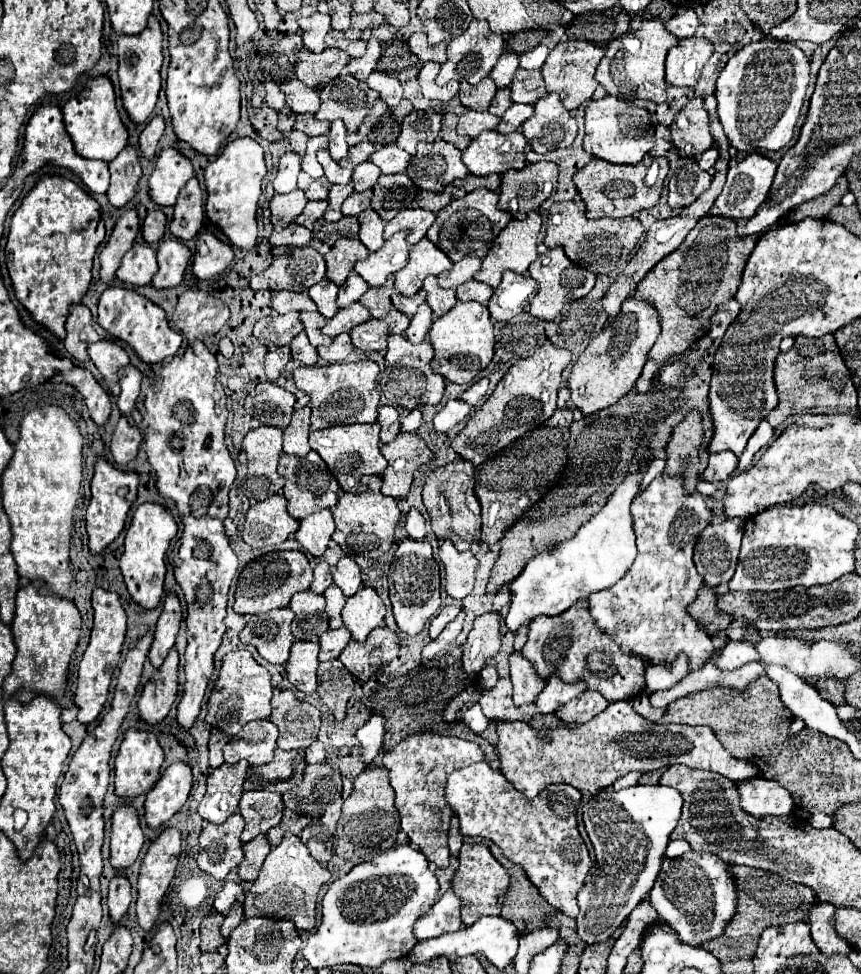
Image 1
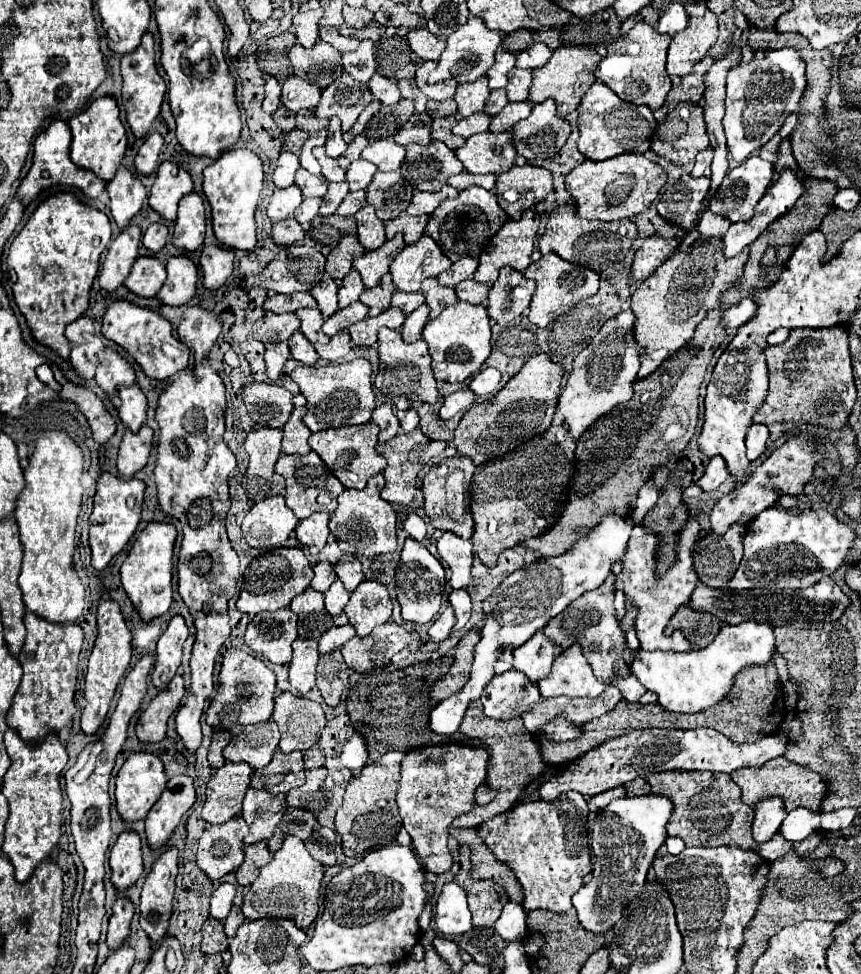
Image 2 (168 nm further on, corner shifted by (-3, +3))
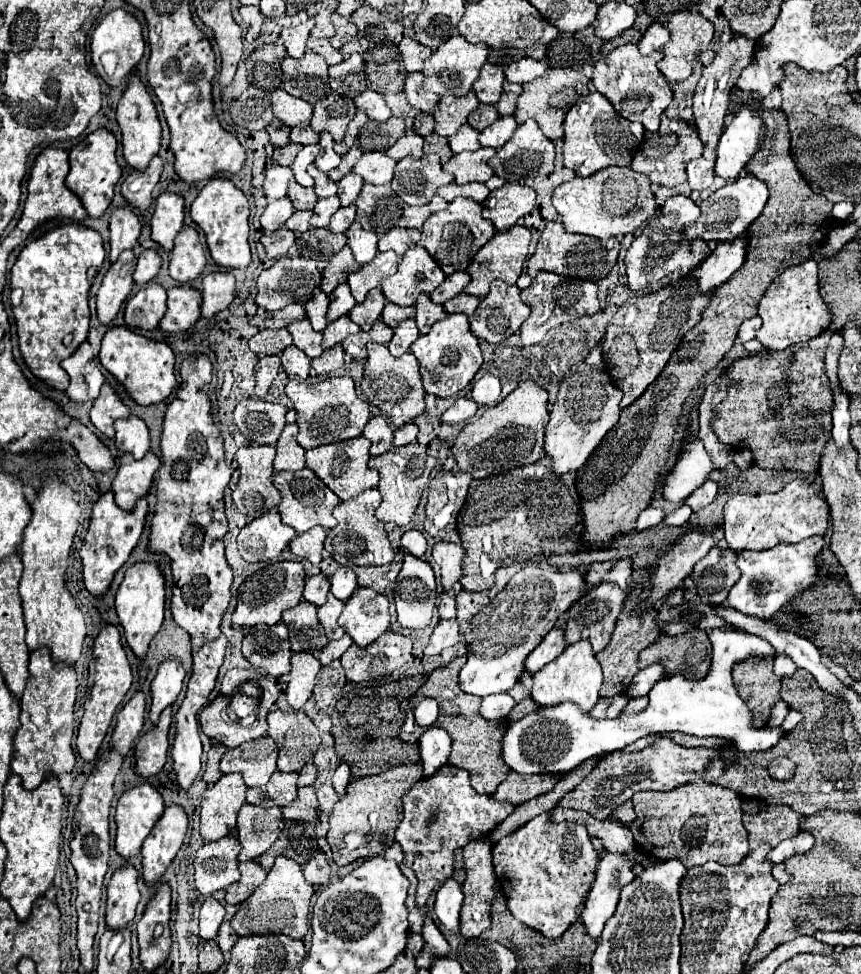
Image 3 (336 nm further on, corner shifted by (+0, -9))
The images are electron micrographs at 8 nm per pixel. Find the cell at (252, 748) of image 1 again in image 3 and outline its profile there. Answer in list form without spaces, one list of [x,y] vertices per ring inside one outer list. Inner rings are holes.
[[[264,735],[260,739],[254,739],[254,741],[248,741],[248,743],[242,743],[240,747],[236,749],[228,749],[220,761],[220,769],[222,773],[242,773],[244,777],[244,783],[248,787],[262,787],[268,783],[270,775],[276,771],[276,743]]]

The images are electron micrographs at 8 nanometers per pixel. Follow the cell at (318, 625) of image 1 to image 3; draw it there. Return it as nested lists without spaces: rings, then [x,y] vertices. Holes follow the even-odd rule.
[[[300,601],[296,607],[284,611],[282,623],[290,631],[292,651],[318,653],[328,643],[324,629],[316,619],[316,611],[316,605],[308,601]]]

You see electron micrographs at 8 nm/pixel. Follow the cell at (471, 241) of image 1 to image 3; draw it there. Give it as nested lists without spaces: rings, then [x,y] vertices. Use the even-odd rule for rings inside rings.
[[[458,197],[452,203],[448,203],[448,209],[438,211],[430,215],[422,227],[422,239],[420,245],[432,255],[432,259],[440,265],[440,269],[446,275],[452,275],[454,271],[466,271],[466,267],[472,263],[474,255],[482,245],[486,245],[496,229],[494,225],[480,215],[482,207],[466,197]]]

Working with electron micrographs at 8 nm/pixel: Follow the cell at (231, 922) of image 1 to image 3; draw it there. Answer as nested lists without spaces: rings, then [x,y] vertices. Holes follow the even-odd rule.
[[[224,921],[224,923],[220,925],[220,933],[218,933],[218,937],[216,937],[218,947],[220,947],[224,953],[228,953],[228,951],[234,947],[236,941],[238,941],[238,935],[236,935],[234,929],[230,927],[230,921]]]

